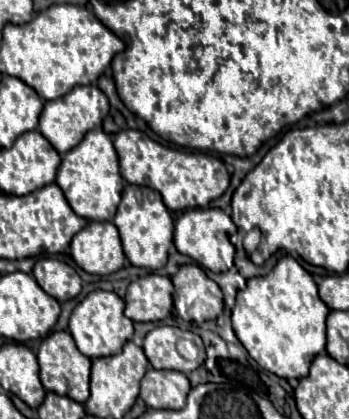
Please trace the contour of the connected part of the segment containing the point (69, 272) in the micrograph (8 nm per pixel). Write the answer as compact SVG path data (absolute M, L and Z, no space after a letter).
M40 258L34 264L32 276L36 278L36 282L40 284L40 288L44 288L44 292L48 292L50 296L54 296L60 302L66 302L74 296L80 294L80 276L78 272L68 266L66 262L60 262L56 258Z

